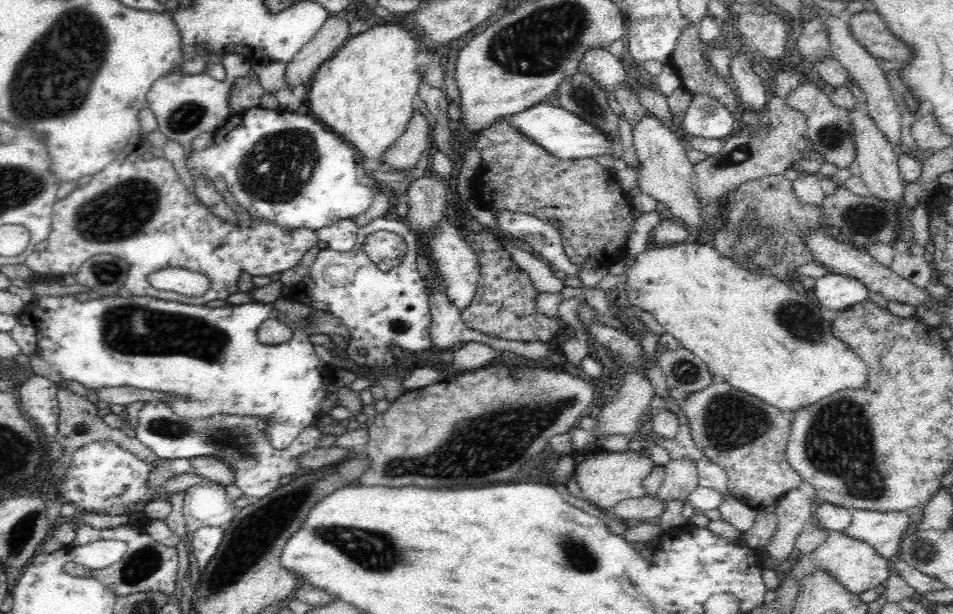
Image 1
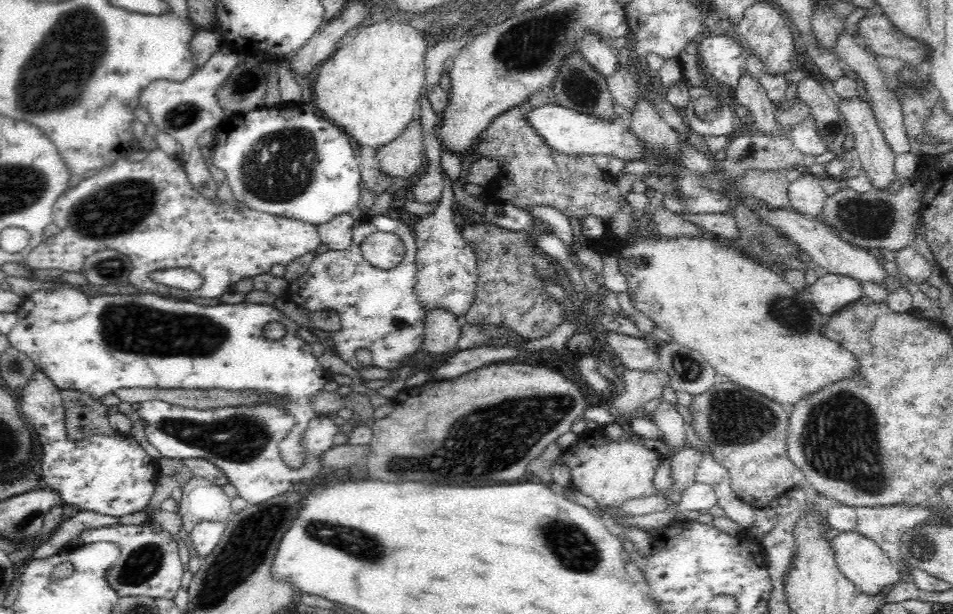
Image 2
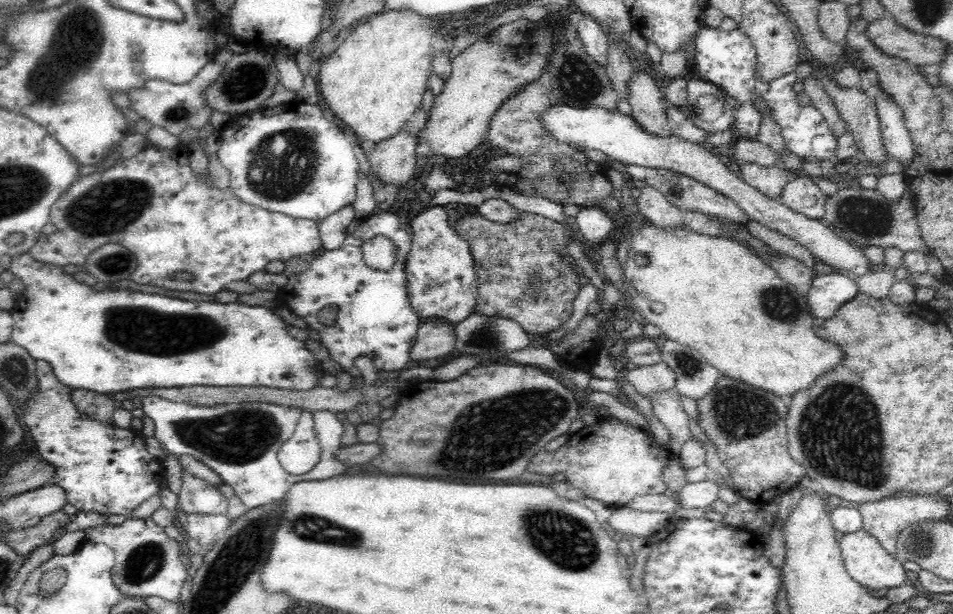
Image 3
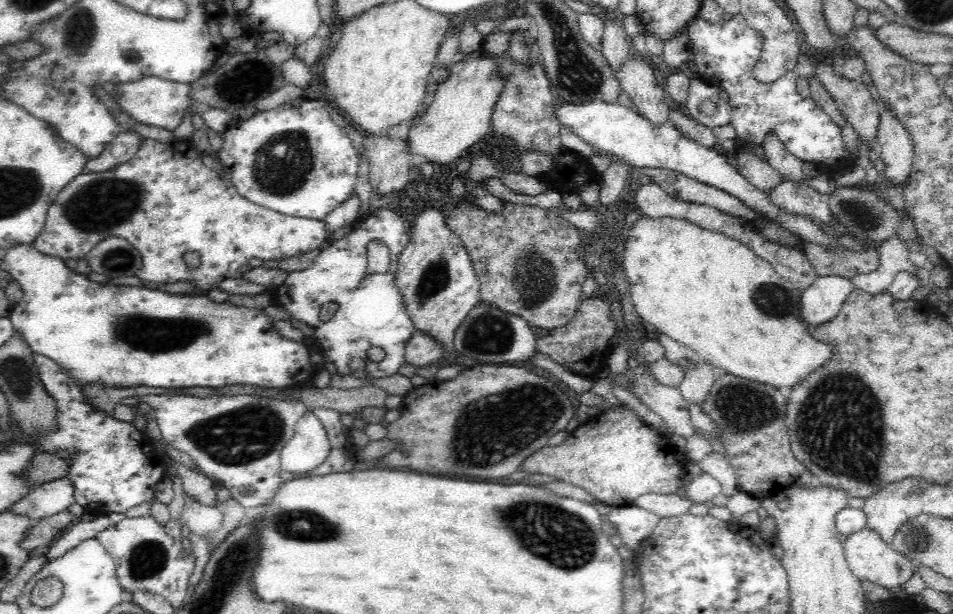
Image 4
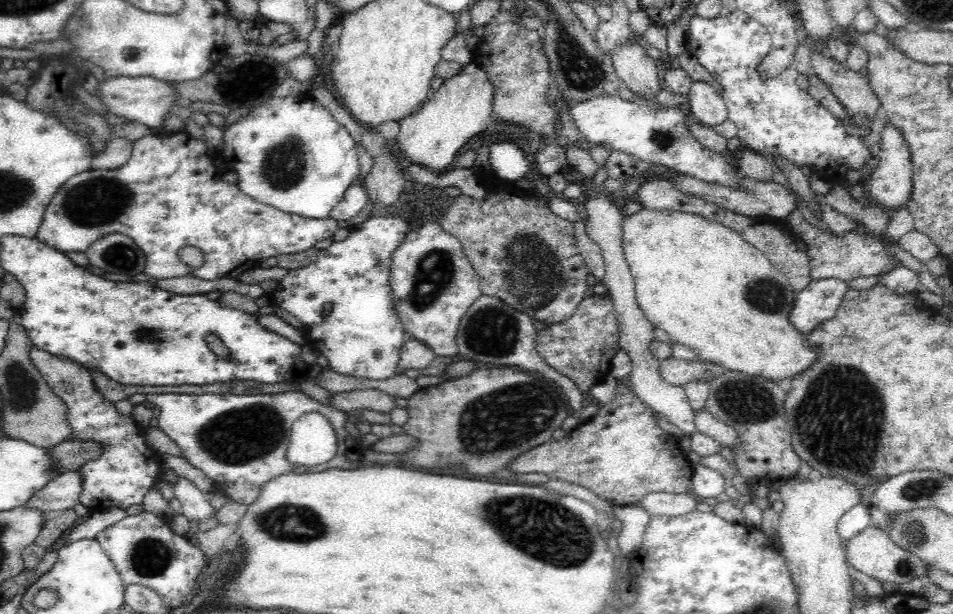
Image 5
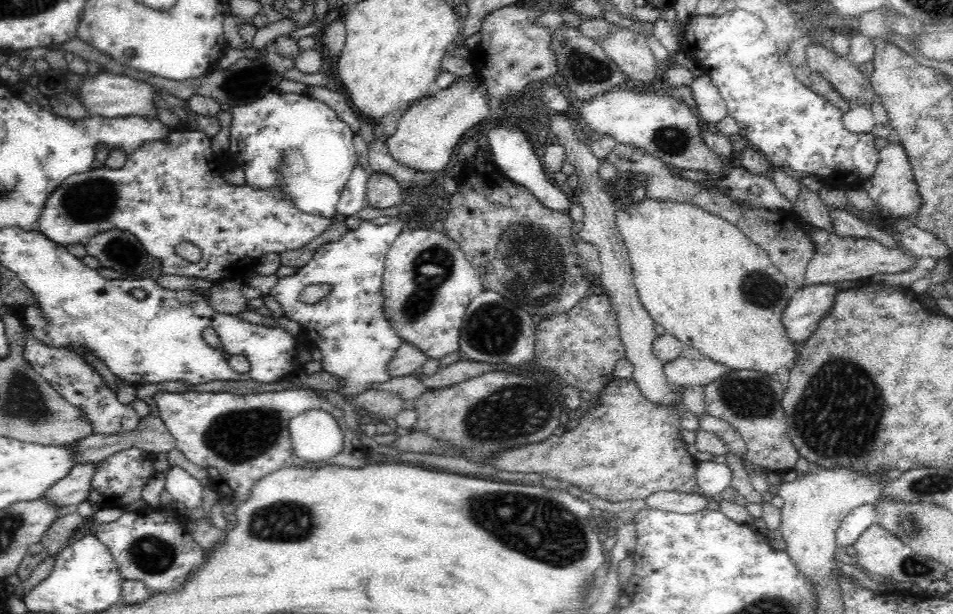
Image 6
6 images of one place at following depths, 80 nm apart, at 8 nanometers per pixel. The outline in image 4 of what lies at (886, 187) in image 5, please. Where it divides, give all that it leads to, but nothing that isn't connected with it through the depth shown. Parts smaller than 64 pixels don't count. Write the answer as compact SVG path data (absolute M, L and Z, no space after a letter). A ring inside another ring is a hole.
M887 106L880 112L876 144L880 145L880 159L885 166L879 180L905 184L912 168L914 145L910 133Z

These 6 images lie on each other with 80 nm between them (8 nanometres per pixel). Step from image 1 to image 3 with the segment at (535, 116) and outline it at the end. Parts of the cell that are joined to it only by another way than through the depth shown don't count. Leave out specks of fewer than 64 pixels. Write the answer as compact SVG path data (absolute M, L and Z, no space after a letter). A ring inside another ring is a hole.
M552 106L552 108L544 110L538 119L542 123L542 129L546 129L546 133L562 145L570 145L572 148L582 151L600 150L617 161L620 166L635 164L646 168L663 168L703 182L706 186L736 202L736 205L744 214L747 214L751 221L756 221L766 228L802 244L818 262L830 266L835 273L844 273L852 278L862 278L868 274L874 274L877 269L864 255L862 248L857 248L848 242L831 226L818 219L807 218L805 214L793 212L780 201L771 200L758 190L752 189L740 177L734 175L732 170L726 166L724 159L712 155L698 143L680 139L674 134L669 137L652 135L652 133L644 131L631 116L600 107L580 109L573 106Z

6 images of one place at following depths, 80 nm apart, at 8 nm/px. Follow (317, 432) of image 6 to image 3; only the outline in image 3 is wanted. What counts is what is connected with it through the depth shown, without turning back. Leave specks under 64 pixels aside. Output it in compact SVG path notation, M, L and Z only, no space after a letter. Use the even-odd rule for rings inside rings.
M301 407L300 414L293 435L280 446L277 453L284 471L293 476L309 472L320 458L320 445L312 421L313 413Z

